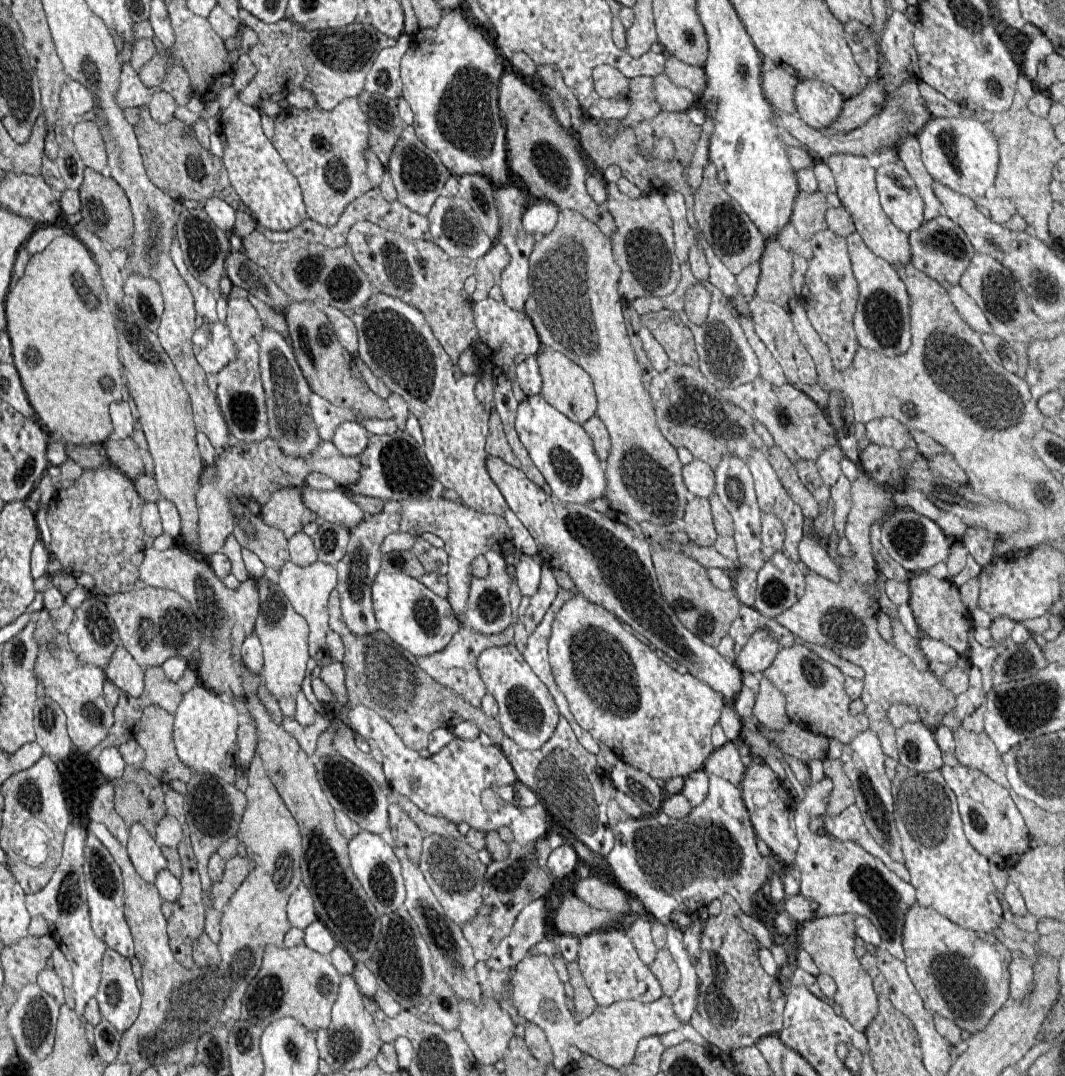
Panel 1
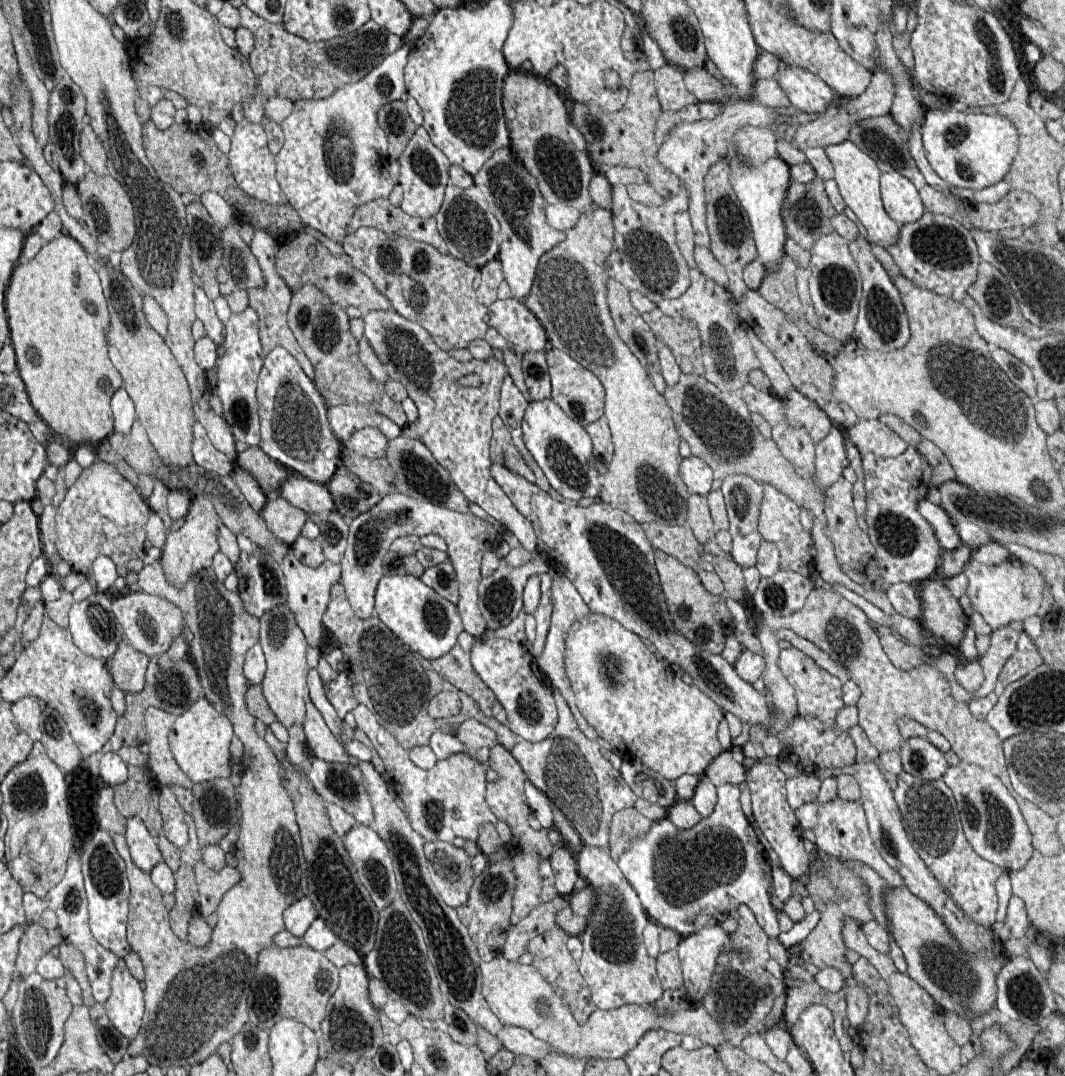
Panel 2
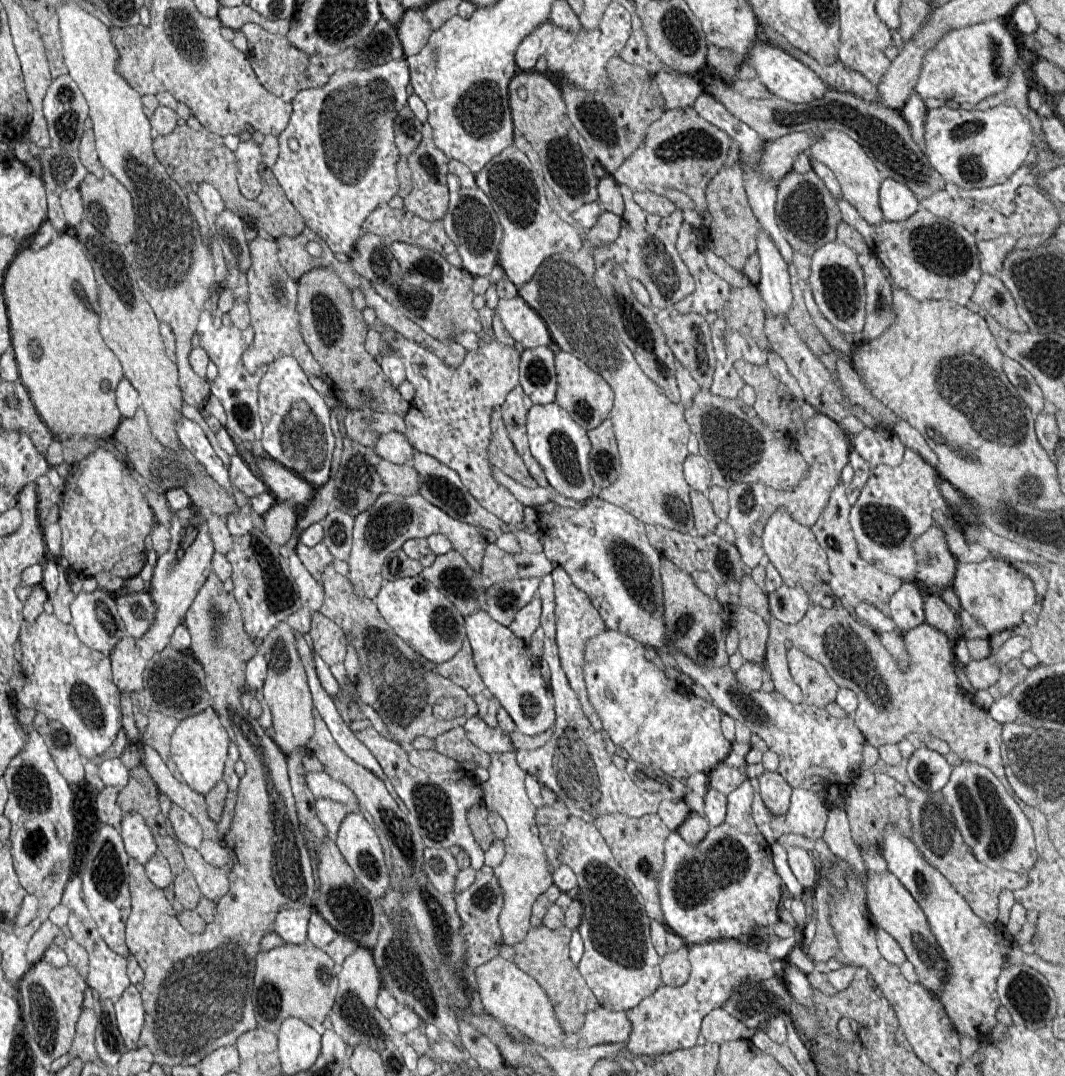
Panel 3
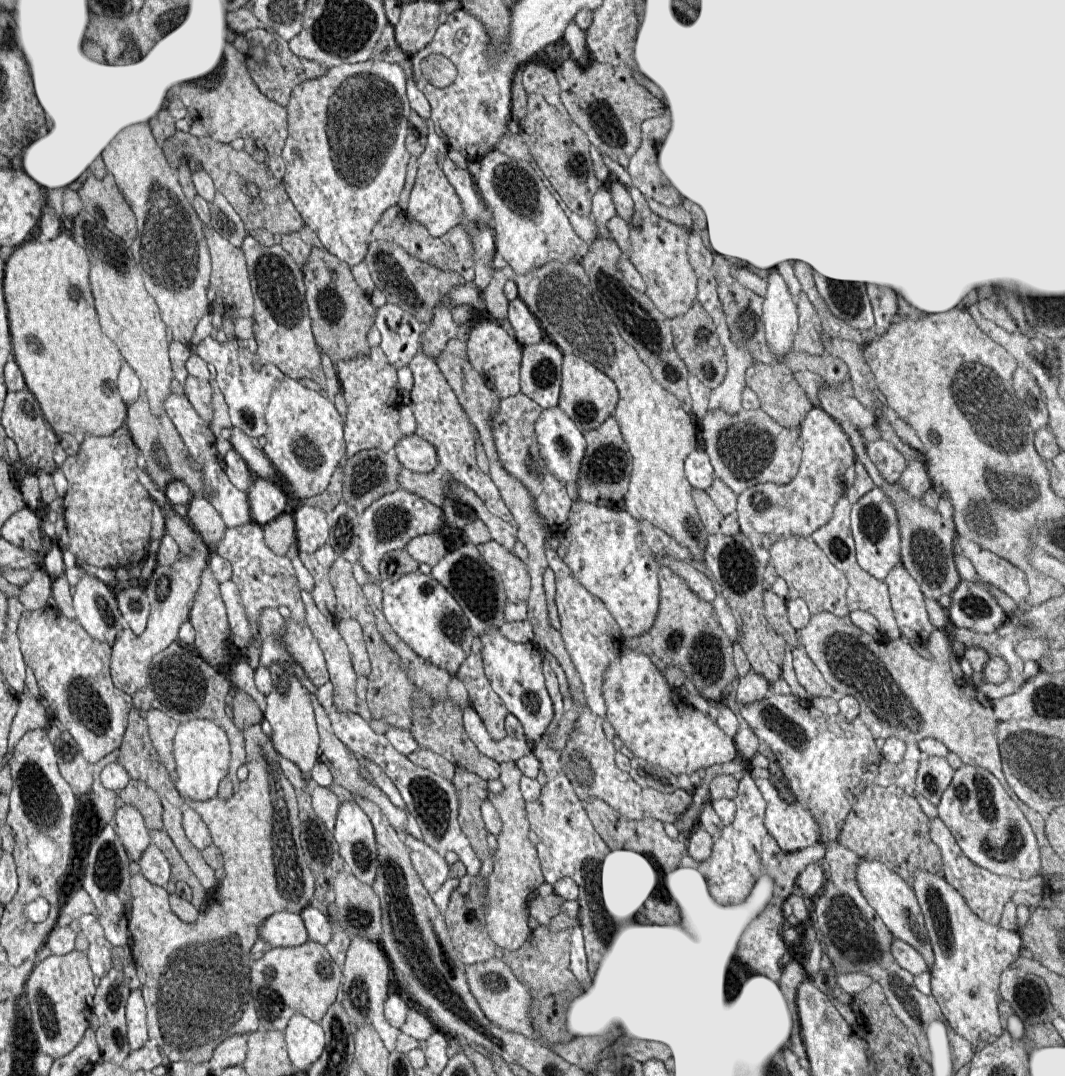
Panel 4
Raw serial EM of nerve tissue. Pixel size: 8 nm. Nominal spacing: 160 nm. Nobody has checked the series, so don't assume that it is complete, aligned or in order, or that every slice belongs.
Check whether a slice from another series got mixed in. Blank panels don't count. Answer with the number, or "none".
none

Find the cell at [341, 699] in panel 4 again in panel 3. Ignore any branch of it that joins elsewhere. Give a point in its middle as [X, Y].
[330, 642]

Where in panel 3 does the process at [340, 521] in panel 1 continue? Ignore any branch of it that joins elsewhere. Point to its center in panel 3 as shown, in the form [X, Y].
[288, 487]

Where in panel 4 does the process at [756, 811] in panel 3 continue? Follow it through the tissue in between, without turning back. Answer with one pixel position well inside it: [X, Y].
[793, 828]

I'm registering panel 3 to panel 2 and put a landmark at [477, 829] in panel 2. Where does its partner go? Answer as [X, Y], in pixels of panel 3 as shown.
[477, 829]

